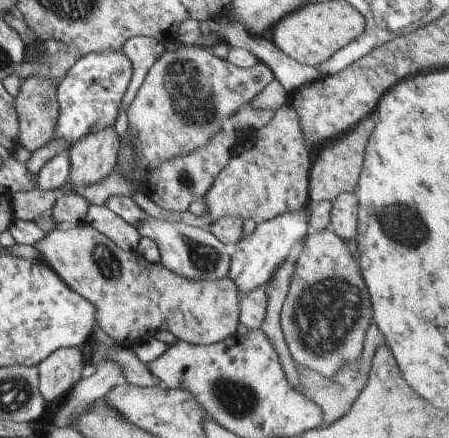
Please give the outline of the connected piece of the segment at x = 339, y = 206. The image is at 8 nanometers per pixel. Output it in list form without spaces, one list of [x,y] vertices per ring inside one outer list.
[[[355,192],[341,193],[332,203],[331,228],[346,243],[358,235],[358,200]]]

